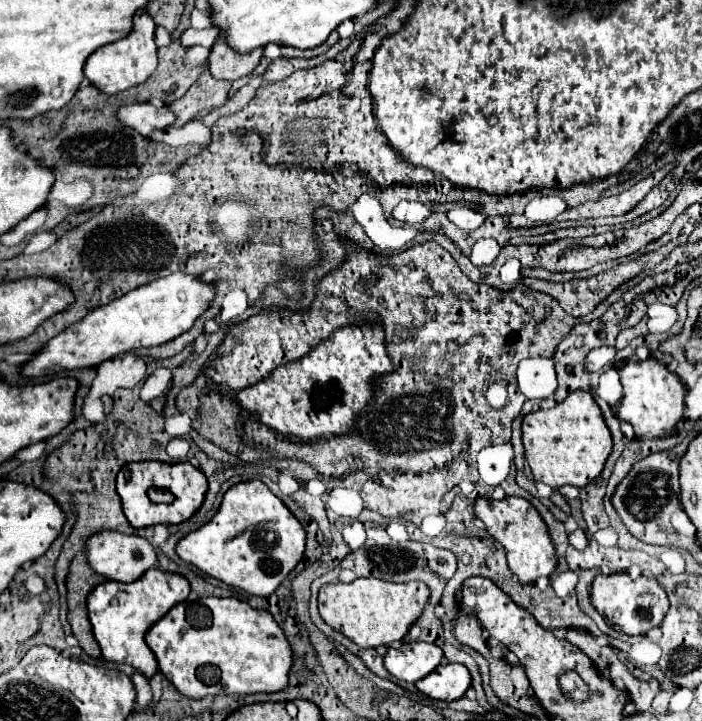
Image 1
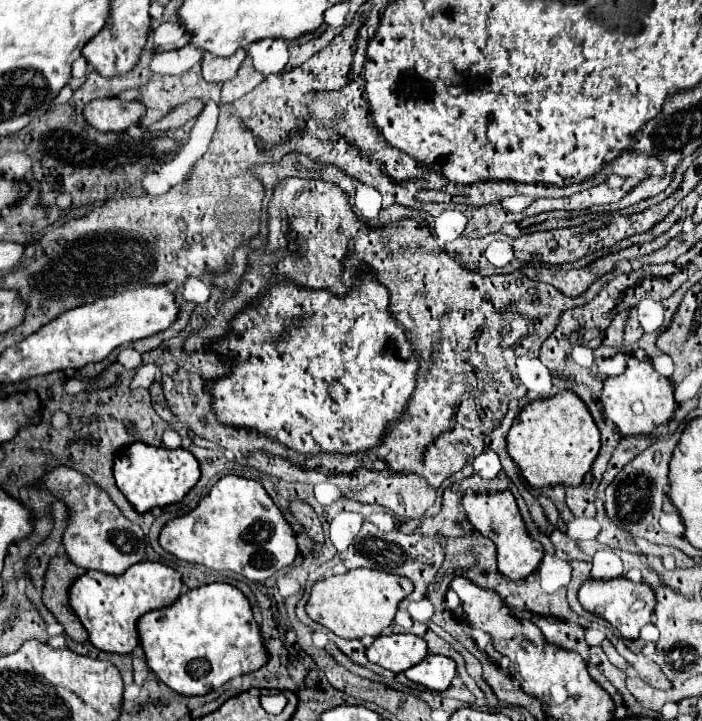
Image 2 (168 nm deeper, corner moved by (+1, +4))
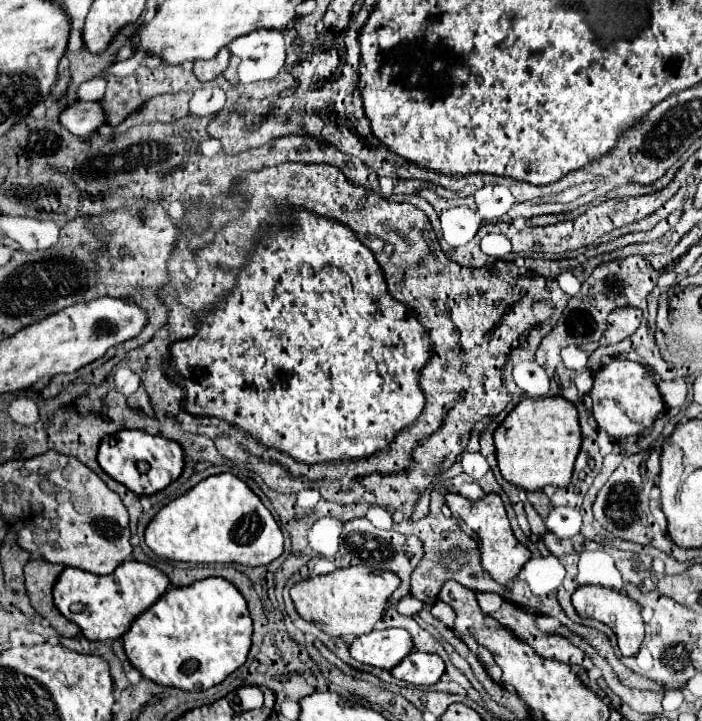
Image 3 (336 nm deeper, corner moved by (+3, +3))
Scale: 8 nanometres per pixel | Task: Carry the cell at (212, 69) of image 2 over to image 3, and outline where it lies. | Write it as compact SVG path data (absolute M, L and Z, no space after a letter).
M224 47L224 49L220 49L220 53L214 59L196 61L194 63L194 75L200 81L212 81L212 79L216 79L218 75L222 75L226 71L228 61L230 61L230 51Z

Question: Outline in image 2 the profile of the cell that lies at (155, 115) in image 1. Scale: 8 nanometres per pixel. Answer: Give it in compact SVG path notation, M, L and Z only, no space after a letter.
M118 98L92 100L84 106L84 120L100 132L124 132L130 124L138 124L144 108L138 102L122 102Z

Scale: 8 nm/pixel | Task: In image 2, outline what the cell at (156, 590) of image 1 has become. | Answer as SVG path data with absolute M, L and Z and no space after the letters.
M138 562L120 576L86 570L70 586L70 606L82 626L88 630L90 642L104 652L130 654L138 646L136 622L142 614L170 606L180 596L182 580L176 570L158 562Z

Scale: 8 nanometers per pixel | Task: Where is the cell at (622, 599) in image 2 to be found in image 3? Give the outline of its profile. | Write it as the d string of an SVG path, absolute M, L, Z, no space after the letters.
M584 585L584 587L578 587L572 595L572 605L574 609L578 611L580 617L584 619L596 619L596 621L602 621L606 623L618 637L618 647L622 651L624 657L628 655L636 655L640 651L640 645L646 637L646 631L644 631L644 621L642 621L642 615L640 615L640 605L636 605L636 601L632 601L628 595L616 591L616 589L610 589L610 587L598 587L598 585Z

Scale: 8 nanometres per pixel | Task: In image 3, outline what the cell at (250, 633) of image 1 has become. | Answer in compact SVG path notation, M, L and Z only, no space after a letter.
M208 577L188 587L166 591L150 609L136 617L130 629L122 635L130 663L150 681L184 691L210 689L222 683L230 673L244 665L250 651L252 619L242 593L222 577Z

